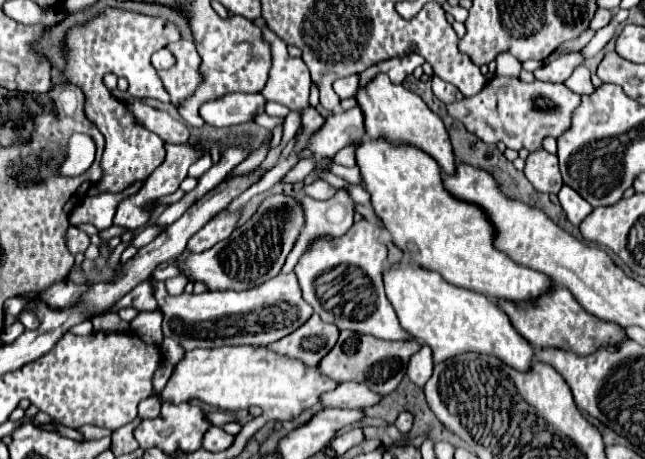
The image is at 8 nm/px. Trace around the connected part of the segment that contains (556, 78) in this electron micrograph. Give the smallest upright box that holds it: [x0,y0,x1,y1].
[534,50,584,82]

